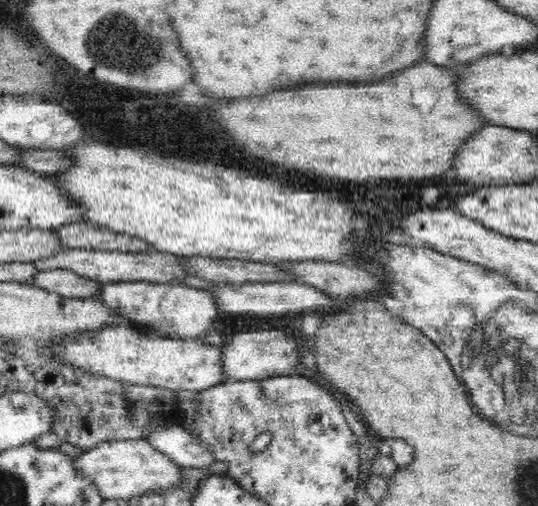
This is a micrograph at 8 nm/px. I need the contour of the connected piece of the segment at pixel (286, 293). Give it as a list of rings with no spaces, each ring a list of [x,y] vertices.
[[[248,281],[246,283],[226,283],[216,282],[210,287],[209,293],[216,300],[216,308],[220,312],[242,313],[256,315],[281,315],[290,312],[304,311],[304,309],[325,309],[338,304],[328,294],[317,291],[306,284],[299,284],[296,281],[278,281],[278,282],[256,282]]]

